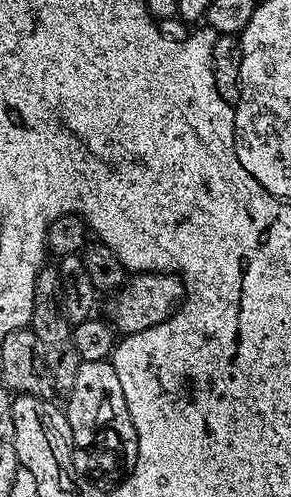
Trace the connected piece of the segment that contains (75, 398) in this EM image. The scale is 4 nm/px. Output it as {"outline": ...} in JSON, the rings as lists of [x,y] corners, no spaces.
{"outline":[[[113,360],[81,362],[75,387],[65,398],[64,412],[72,427],[75,446],[86,449],[90,457],[100,468],[106,469],[113,463],[114,457],[122,460],[123,470],[133,469],[138,454],[138,436],[128,415],[128,403],[124,399],[124,390],[120,387],[120,378],[116,376]]]}

